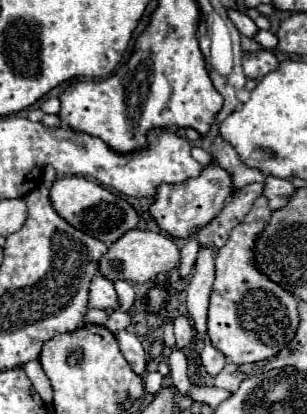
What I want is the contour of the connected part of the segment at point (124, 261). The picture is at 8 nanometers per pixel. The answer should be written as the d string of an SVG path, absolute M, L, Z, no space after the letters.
M133 229L133 231L127 231L119 241L115 241L109 247L109 251L103 255L103 259L99 263L99 275L107 277L111 281L125 279L131 283L147 283L147 281L155 279L157 275L177 269L179 261L181 261L179 247L175 245L175 241L169 235Z

